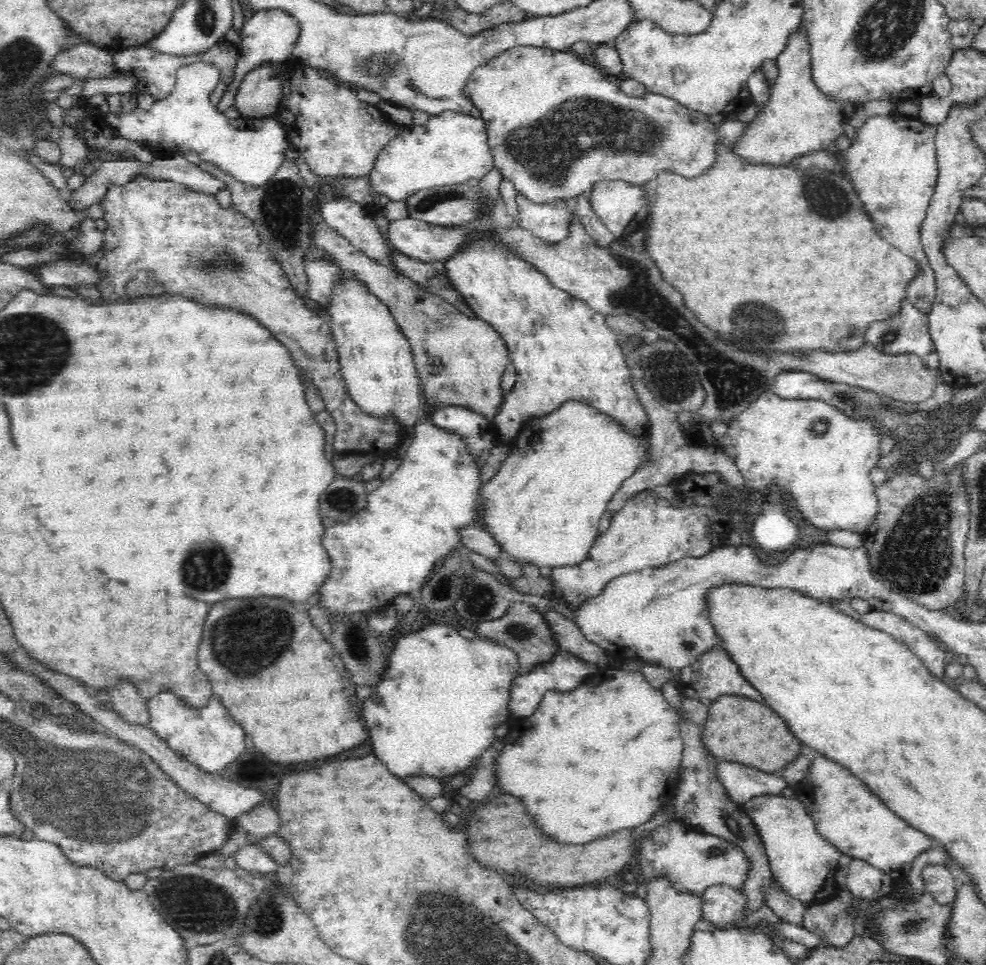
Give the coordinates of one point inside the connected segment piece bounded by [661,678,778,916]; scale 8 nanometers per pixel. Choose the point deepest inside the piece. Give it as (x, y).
(699, 799)

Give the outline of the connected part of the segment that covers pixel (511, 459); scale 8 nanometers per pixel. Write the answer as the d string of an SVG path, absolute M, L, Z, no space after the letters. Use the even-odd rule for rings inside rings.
M566 400L566 402L558 406L556 412L552 412L548 416L542 416L542 418L534 418L534 420L528 422L528 426L530 428L537 428L536 438L533 440L534 448L531 450L528 450L528 448L522 449L522 447L514 448L503 461L497 473L491 478L490 482L486 482L486 484L483 484L479 488L479 500L482 500L482 504L479 504L480 523L494 537L494 540L503 549L503 552L520 565L522 562L529 562L538 566L540 569L542 566L548 566L548 568L553 569L560 566L580 564L582 560L586 560L588 552L590 552L596 537L599 535L598 523L600 522L600 518L602 518L602 514L607 509L608 502L610 502L610 499L622 486L622 482L629 476L632 476L636 472L636 469L647 461L651 431L646 430L642 436L632 436L613 418L610 418L607 414L598 412L598 410L592 408L586 401L582 402L581 400Z

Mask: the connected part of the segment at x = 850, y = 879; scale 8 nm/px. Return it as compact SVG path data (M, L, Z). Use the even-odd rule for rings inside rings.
M852 859L847 866L846 889L858 899L879 899L890 895L894 888L892 877L879 868L864 862Z

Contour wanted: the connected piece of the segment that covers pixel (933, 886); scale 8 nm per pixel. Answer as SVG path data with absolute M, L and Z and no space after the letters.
M928 865L921 874L925 891L940 904L951 904L955 899L958 884L950 873L949 865Z

